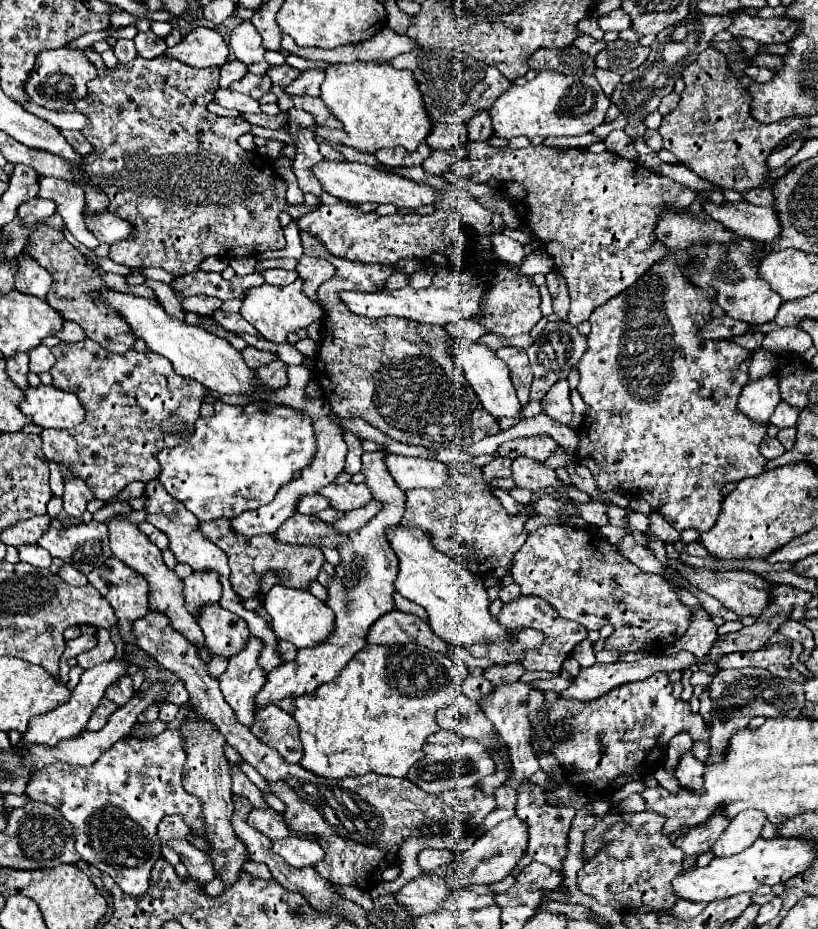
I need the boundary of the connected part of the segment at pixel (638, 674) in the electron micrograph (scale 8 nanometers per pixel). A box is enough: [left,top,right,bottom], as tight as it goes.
[561,652,693,700]

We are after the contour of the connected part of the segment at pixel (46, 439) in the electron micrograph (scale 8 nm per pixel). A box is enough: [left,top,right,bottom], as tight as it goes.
[43,338,207,500]

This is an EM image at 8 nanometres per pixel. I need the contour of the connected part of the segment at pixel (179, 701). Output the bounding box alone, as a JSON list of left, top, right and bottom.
[165,688,189,706]

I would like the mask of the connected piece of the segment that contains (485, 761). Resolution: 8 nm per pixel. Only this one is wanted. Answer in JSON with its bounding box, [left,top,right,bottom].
[407,740,495,794]

